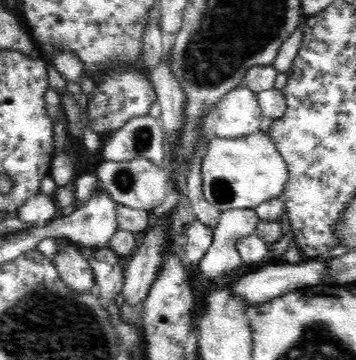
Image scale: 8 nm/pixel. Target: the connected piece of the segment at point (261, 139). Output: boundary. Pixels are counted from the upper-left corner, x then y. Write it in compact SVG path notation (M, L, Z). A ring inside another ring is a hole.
M259 131L240 138L212 137L207 146L207 153L202 159L203 193L207 201L222 212L232 209L253 208L264 201L281 197L289 170L287 162L277 150L273 138L268 132Z

